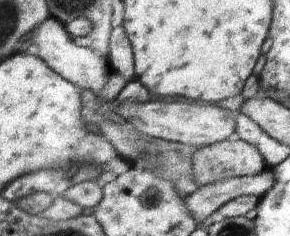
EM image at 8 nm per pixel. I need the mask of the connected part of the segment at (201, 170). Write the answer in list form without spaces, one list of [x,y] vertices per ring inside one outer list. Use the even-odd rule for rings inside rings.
[[[236,137],[195,150],[192,167],[194,181],[199,186],[254,176],[268,168],[256,147]]]

